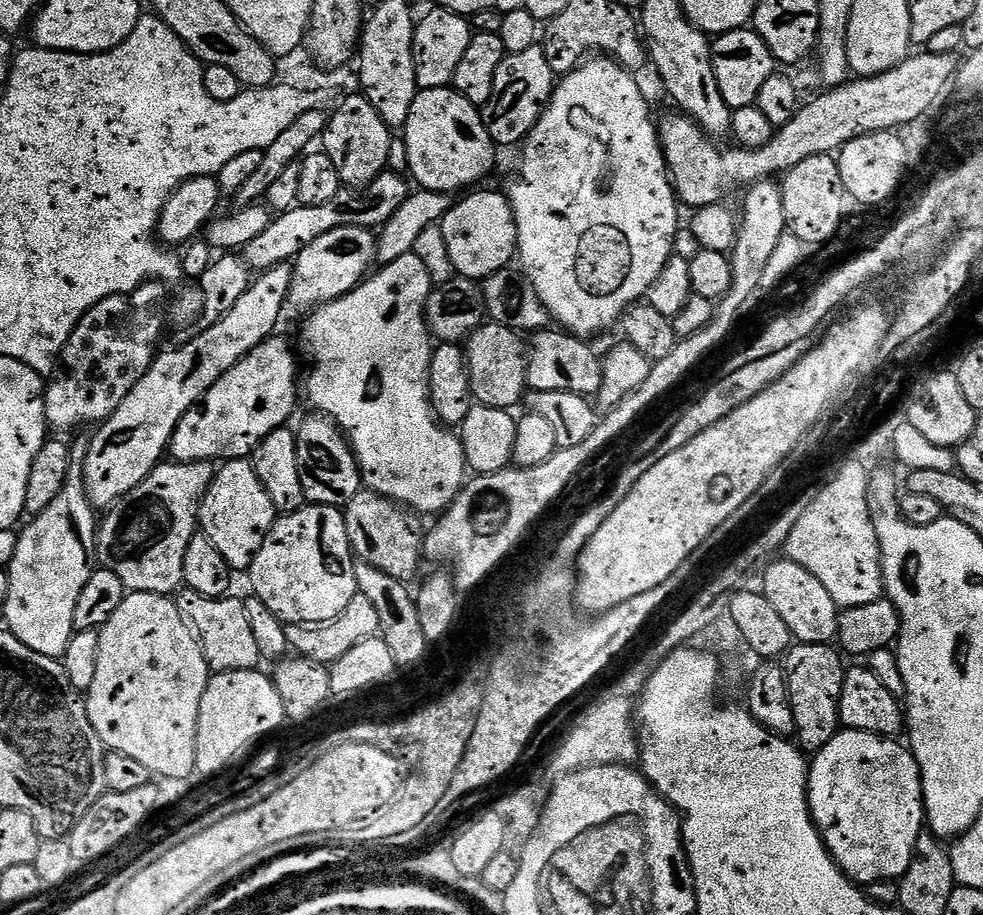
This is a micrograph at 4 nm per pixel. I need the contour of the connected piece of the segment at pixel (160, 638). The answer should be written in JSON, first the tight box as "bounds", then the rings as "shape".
{"bounds":[62,592,210,782],"shape":[[[128,592],[125,595],[122,606],[114,610],[114,614],[106,621],[104,627],[99,629],[91,628],[90,630],[73,631],[65,652],[62,657],[62,663],[70,682],[76,688],[77,692],[86,693],[86,703],[88,705],[88,717],[98,734],[98,738],[104,743],[105,749],[130,754],[137,762],[142,762],[146,770],[150,770],[157,777],[165,776],[165,781],[180,782],[188,775],[196,772],[196,735],[198,734],[198,706],[202,706],[202,694],[206,690],[210,679],[210,669],[208,662],[204,657],[204,647],[187,620],[178,610],[175,599],[168,596],[159,596],[153,592]]]}

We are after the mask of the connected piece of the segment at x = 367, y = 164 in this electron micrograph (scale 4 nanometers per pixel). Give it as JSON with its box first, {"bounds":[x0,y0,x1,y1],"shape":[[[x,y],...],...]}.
{"bounds":[322,94,394,190],"shape":[[[363,94],[348,96],[340,105],[335,105],[336,113],[328,116],[328,126],[322,137],[322,151],[334,162],[341,185],[352,190],[364,190],[388,168],[390,144],[394,137],[393,129],[382,122],[382,114],[370,106]]]}

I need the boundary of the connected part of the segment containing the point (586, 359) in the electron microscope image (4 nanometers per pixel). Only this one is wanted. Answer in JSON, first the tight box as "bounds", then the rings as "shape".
{"bounds":[528,330,604,397],"shape":[[[541,330],[531,337],[528,349],[528,387],[534,392],[546,390],[562,390],[573,392],[579,396],[595,397],[602,386],[604,377],[604,362],[601,353],[596,353],[591,348],[587,339],[574,336],[567,330]]]}

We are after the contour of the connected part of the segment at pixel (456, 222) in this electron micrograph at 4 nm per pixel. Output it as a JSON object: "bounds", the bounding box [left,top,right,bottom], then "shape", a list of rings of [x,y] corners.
{"bounds":[440,190,518,282],"shape":[[[472,190],[467,193],[468,196],[465,200],[457,199],[453,203],[452,209],[445,214],[443,220],[440,221],[440,229],[442,234],[446,234],[446,248],[450,250],[450,260],[454,262],[457,273],[465,280],[475,280],[477,282],[483,282],[487,276],[493,276],[498,270],[509,267],[517,259],[518,256],[518,245],[516,243],[516,215],[512,209],[512,204],[508,200],[507,195],[503,191],[500,192],[476,192],[480,190]]]}

